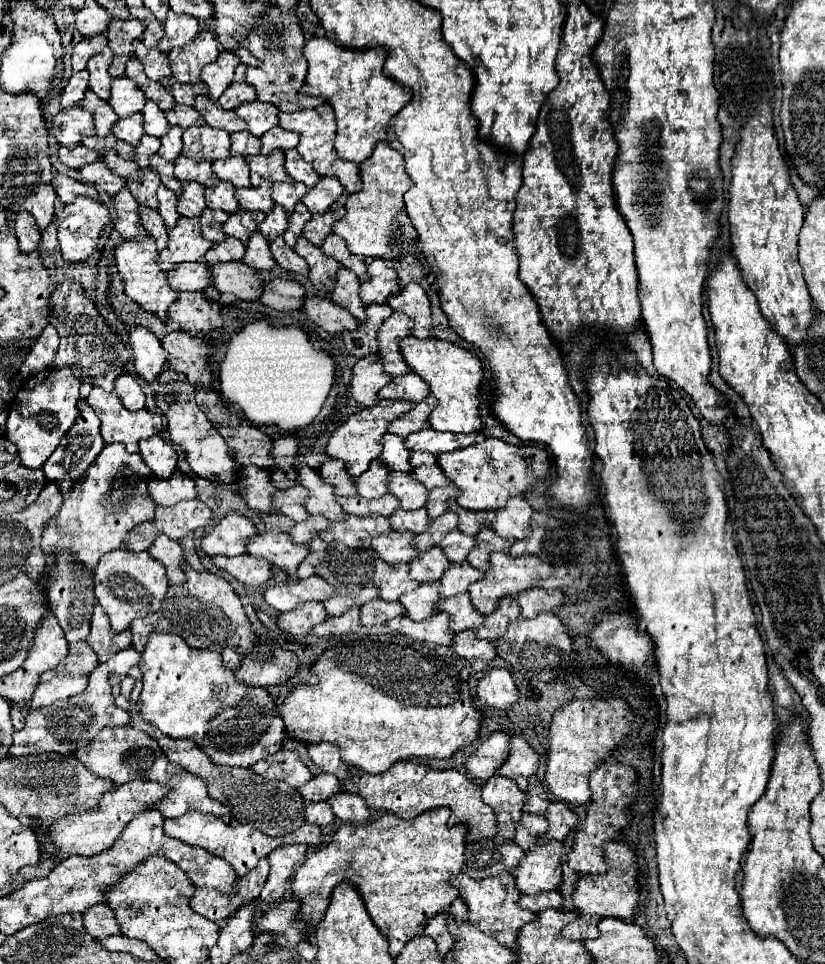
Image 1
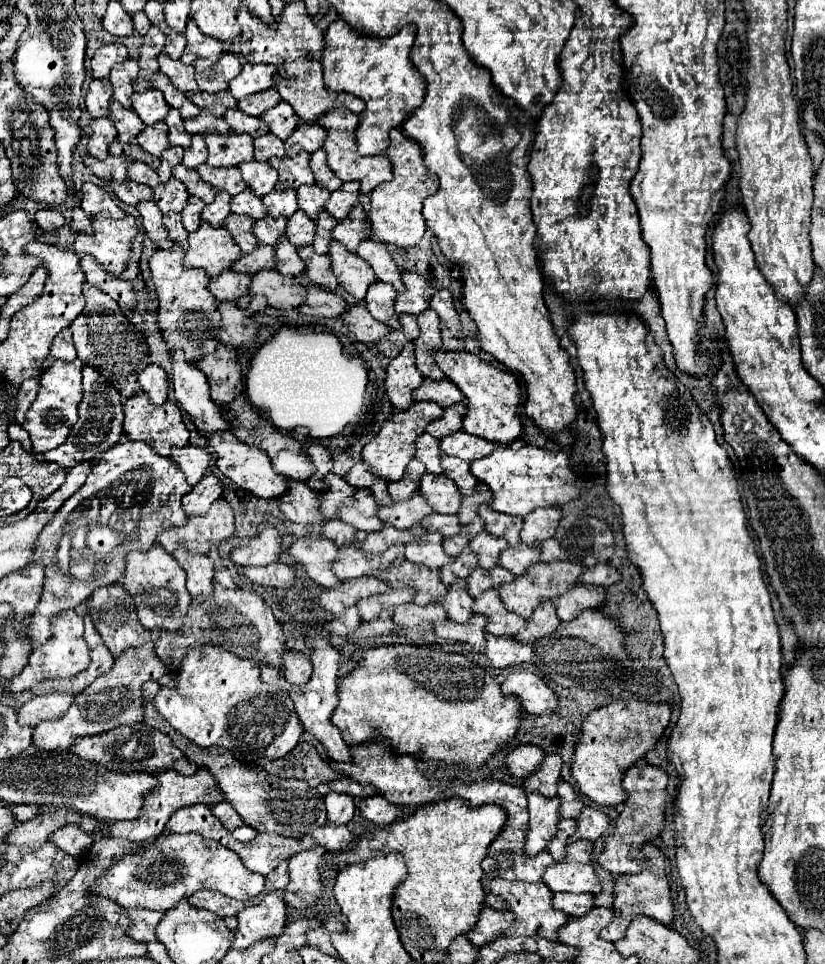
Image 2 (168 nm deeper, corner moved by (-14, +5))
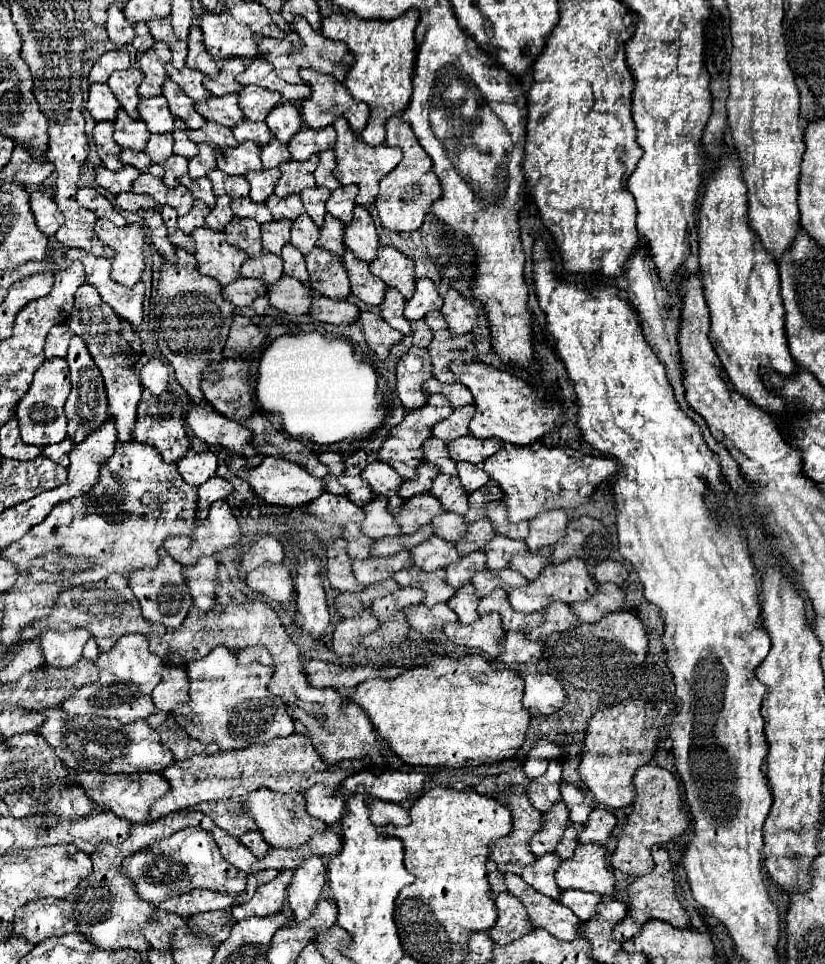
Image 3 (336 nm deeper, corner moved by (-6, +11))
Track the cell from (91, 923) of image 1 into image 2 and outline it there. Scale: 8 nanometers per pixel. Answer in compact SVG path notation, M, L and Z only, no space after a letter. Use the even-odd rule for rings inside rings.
M126 909L132 927L128 931L128 935L134 941L158 941L158 937L154 937L154 929L158 925L158 921L162 919L160 911L148 911L148 909Z

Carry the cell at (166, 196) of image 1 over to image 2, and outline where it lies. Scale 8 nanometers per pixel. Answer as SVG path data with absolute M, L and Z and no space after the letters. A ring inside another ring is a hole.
M190 195L188 205L186 205L186 209L182 211L184 229L186 229L188 233L192 233L192 231L196 231L196 229L200 227L200 223L202 223L200 213L202 213L202 209L204 209L204 207L206 207L206 205L204 205L204 201L200 201L198 197L192 197L192 195Z

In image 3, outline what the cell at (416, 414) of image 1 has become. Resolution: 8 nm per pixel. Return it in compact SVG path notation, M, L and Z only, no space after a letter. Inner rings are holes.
M464 405L464 407L456 407L450 417L438 421L432 429L432 435L442 439L442 441L450 441L462 435L468 435L468 423L472 419L472 415L476 413L476 409L472 405Z

